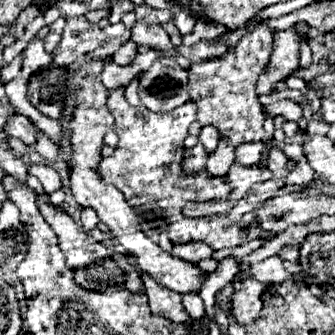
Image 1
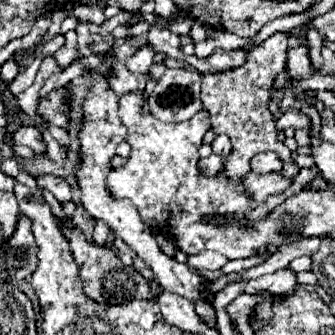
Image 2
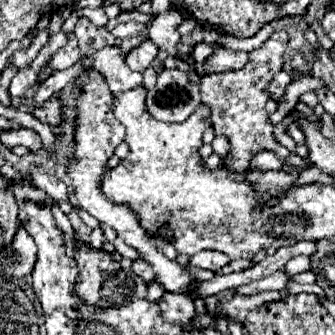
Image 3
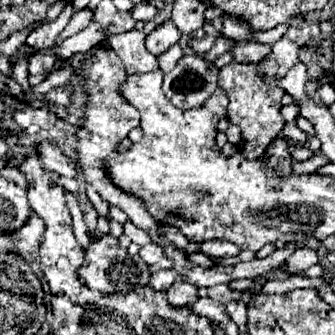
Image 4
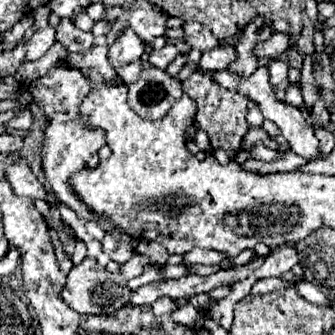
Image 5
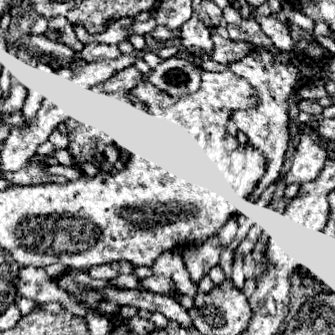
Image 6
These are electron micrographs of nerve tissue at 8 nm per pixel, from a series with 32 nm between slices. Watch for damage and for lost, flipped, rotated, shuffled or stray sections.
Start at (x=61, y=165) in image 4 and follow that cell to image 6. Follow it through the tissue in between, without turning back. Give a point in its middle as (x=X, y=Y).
(x=308, y=160)

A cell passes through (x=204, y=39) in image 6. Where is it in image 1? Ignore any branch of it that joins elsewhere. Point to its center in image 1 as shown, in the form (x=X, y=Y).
(x=125, y=56)

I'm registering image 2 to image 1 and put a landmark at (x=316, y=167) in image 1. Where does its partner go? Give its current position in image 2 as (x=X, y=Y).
(x=330, y=177)

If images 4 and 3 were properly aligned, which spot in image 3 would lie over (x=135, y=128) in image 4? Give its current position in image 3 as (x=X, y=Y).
(x=120, y=144)

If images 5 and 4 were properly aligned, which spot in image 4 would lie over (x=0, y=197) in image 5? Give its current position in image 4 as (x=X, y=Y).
(x=25, y=170)

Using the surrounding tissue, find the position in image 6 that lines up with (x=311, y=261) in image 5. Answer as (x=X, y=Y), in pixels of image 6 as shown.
(x=3, y=286)

